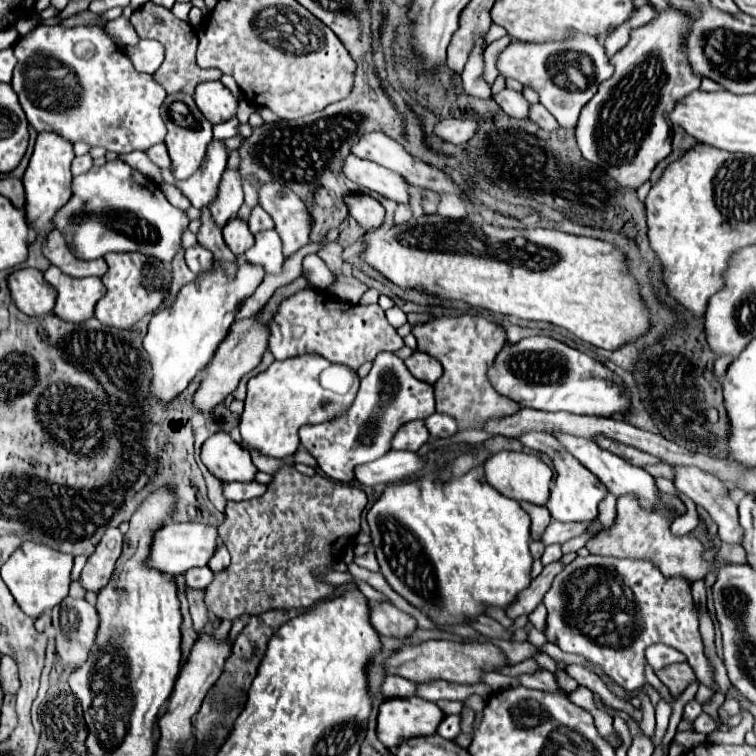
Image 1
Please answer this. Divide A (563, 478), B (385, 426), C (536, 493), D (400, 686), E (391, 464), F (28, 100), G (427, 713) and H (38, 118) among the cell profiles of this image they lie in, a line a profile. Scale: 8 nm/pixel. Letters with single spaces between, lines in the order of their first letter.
A
B
C
D
E
F H
G

